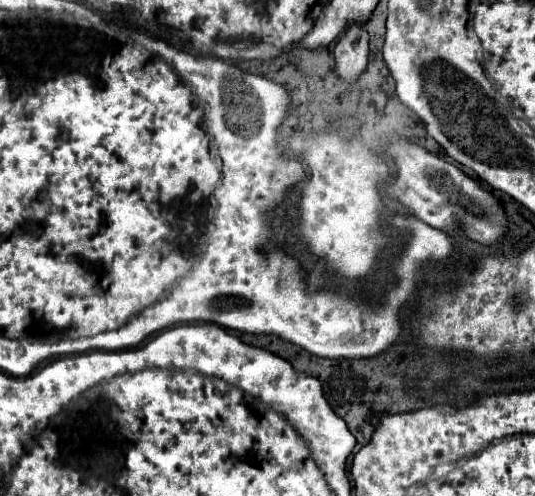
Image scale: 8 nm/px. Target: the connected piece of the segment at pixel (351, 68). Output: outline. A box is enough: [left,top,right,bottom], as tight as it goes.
[335,23,369,81]

